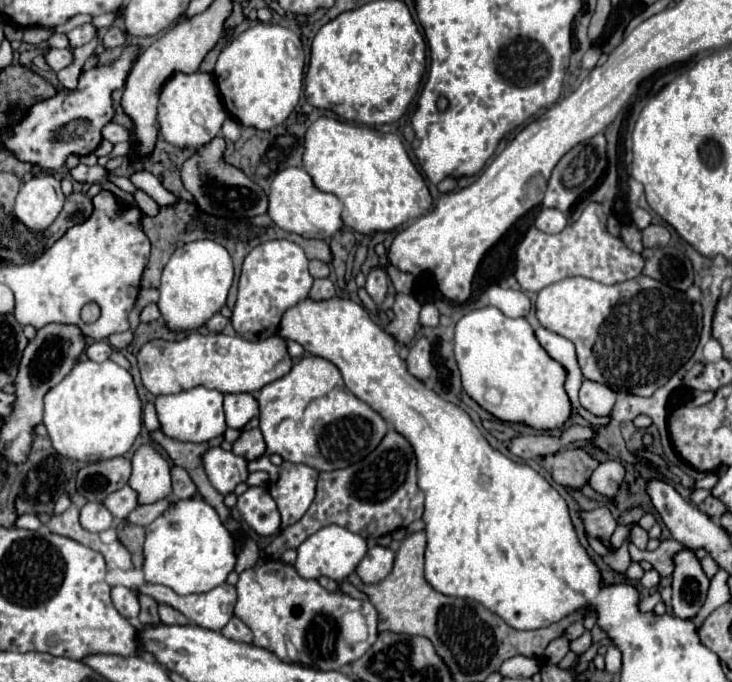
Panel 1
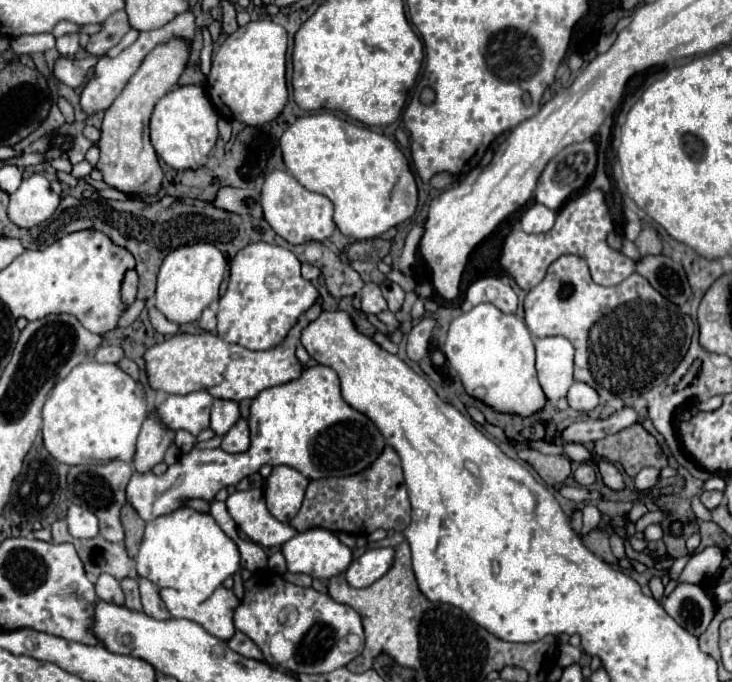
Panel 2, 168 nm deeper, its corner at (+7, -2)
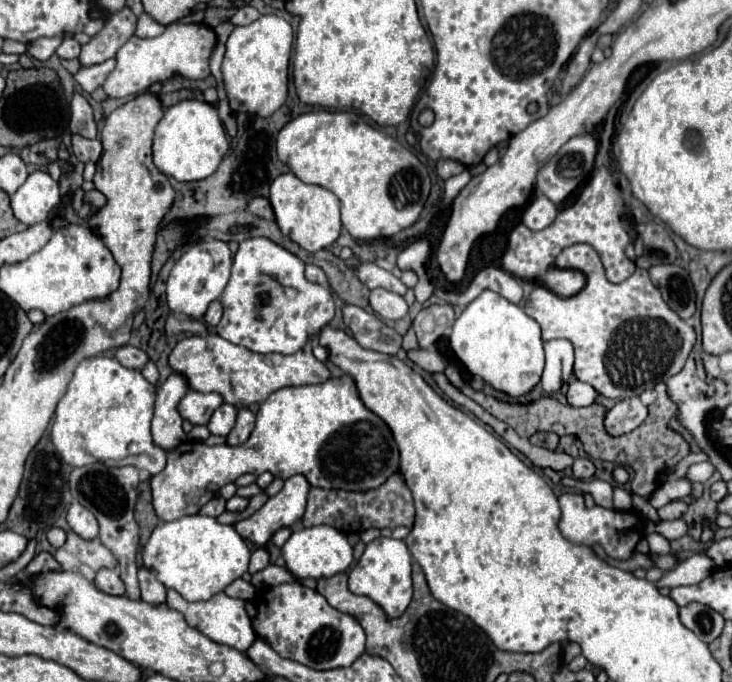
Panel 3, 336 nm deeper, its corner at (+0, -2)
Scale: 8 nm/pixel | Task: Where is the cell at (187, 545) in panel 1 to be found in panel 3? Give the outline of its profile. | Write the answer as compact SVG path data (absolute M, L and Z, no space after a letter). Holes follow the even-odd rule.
M189 515L189 517L181 517L181 519L175 519L175 521L169 521L169 523L159 523L155 527L155 531L151 533L147 545L143 547L141 555L143 555L143 565L149 571L153 571L155 577L167 589L175 589L187 601L207 601L213 595L221 593L229 583L233 583L235 579L239 579L247 571L251 551L249 551L247 543L239 537L239 533L235 531L233 525L221 525L213 517Z

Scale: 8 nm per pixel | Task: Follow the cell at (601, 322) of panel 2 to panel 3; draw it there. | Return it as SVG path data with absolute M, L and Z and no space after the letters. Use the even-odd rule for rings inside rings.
M577 243L577 245L571 245L569 249L563 249L555 265L561 269L577 269L585 273L587 277L585 287L573 297L559 297L559 295L553 295L545 287L537 287L525 303L525 313L539 323L543 331L543 341L561 337L573 343L575 377L579 381L589 383L603 397L627 399L627 397L641 395L645 389L653 389L657 383L667 381L669 377L673 377L675 373L683 369L695 345L695 331L679 315L675 315L675 311L667 307L659 289L651 283L645 269L637 267L635 273L623 283L611 283L605 277L605 269L603 269L599 255L595 253L591 245L585 245L585 243Z

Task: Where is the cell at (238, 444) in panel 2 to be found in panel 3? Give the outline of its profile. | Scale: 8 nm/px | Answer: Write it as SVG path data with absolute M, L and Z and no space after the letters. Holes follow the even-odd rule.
M245 407L239 409L237 423L231 429L231 433L227 435L227 443L229 445L241 445L241 443L245 443L249 439L249 435L251 435L253 427L255 427L255 415L249 409L245 409Z

